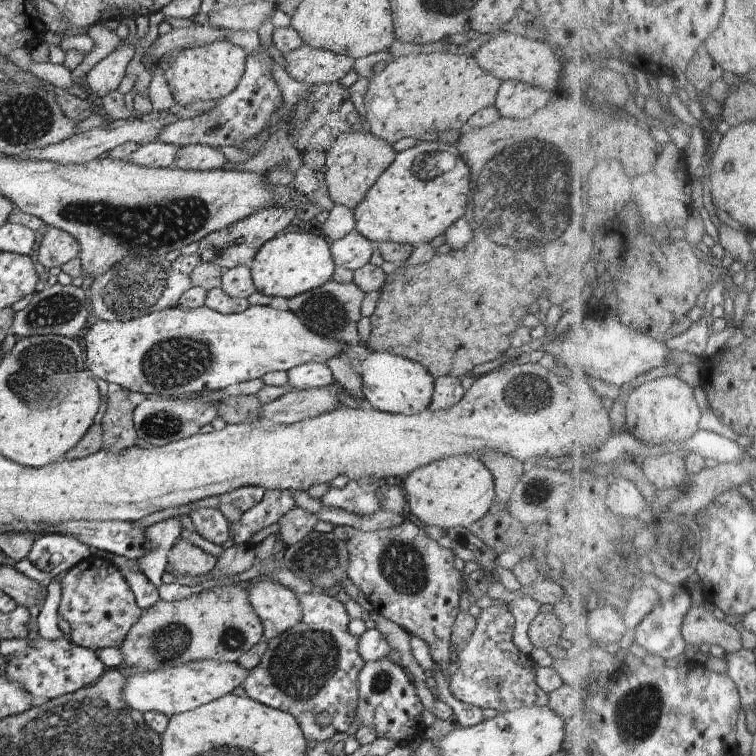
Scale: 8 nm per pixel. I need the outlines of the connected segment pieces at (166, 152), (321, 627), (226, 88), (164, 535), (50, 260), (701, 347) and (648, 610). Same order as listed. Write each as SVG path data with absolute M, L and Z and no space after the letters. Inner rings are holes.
M153 142L142 145L130 154L126 162L143 167L174 167L178 147L165 142Z
M318 590L298 596L302 606L303 621L298 622L294 628L279 634L274 640L268 641L268 648L262 655L260 662L248 671L242 688L248 697L271 706L272 708L290 713L300 725L304 738L309 742L324 742L340 732L346 732L355 720L354 710L357 706L358 672L362 670L365 662L358 654L358 635L350 633L348 624L351 618L346 612L342 602L336 597L326 596ZM320 712L330 714L330 724L320 726L316 716Z
M230 41L211 42L205 45L185 45L184 50L166 52L157 65L168 81L175 102L185 106L221 99L230 94L242 80L246 70L246 57L244 49Z
M173 517L155 523L146 529L148 552L142 558L138 558L136 562L138 562L140 570L154 586L158 587L163 583L167 555L170 553L170 548L172 548L176 538L180 537L182 530L184 530L182 522Z
M49 227L38 246L38 260L46 268L60 267L71 258L76 257L79 250L78 240L71 234L56 227Z
M702 317L695 323L690 332L682 336L673 337L666 342L666 346L672 351L680 350L694 354L696 357L705 357L708 342L710 342L712 336L712 328L710 328L708 318Z
M634 587L630 606L624 611L624 620L630 626L630 630L636 630L637 626L640 626L660 604L662 604L662 596L654 588Z

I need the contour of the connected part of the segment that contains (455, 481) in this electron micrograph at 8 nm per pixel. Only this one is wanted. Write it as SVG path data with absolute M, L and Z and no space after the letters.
M450 456L422 466L404 480L403 490L411 512L425 525L443 529L470 528L495 504L493 476L481 459Z

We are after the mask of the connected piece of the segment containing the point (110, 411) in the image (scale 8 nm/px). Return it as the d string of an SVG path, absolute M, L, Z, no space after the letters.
M112 387L107 396L108 407L104 414L104 446L102 449L118 454L120 450L135 446L136 429L133 424L134 402L128 389Z

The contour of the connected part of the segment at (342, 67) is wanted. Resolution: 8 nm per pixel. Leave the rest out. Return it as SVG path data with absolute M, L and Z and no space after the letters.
M305 44L283 54L288 75L310 87L335 83L354 69L353 58Z

